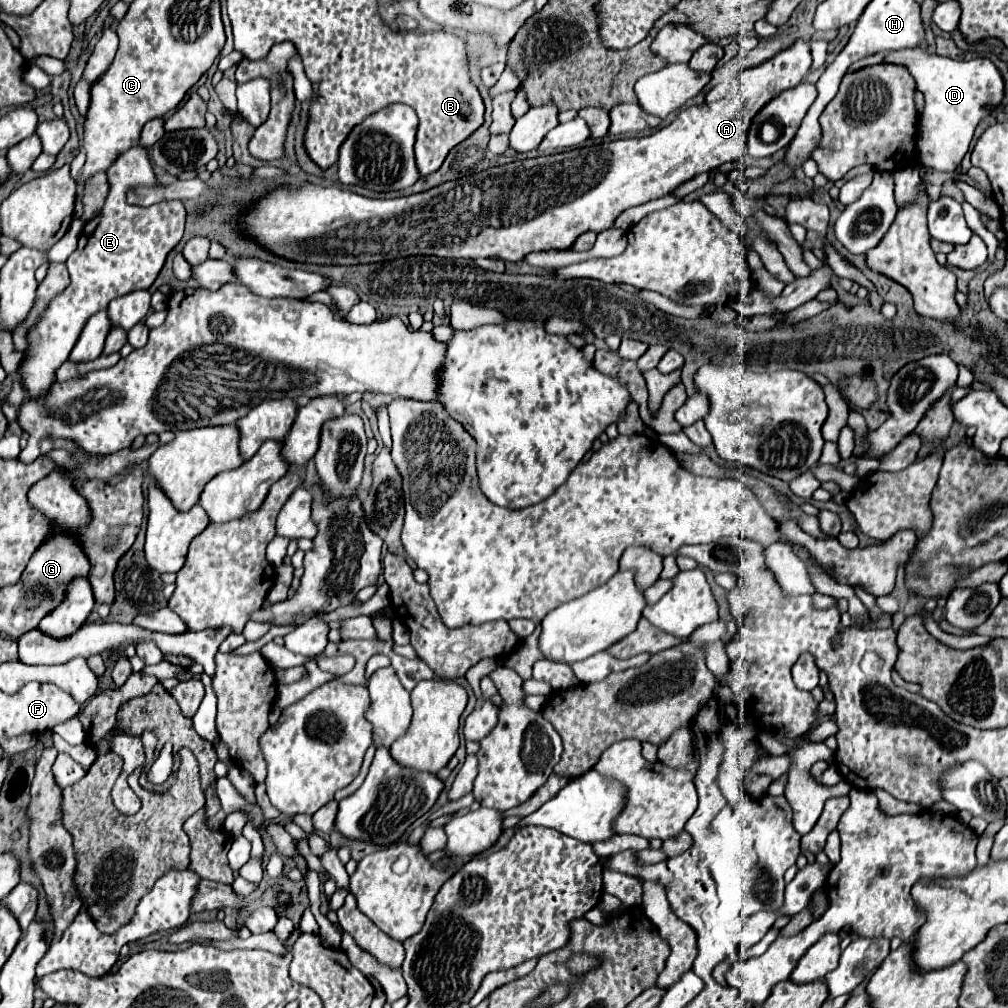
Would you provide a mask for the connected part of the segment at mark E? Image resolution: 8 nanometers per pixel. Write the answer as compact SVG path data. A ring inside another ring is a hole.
M131 147L123 151L107 169L107 177L111 191L103 211L85 223L79 247L67 259L71 285L63 295L57 295L51 301L39 325L29 335L29 349L25 351L27 359L23 359L19 371L29 397L39 397L49 391L57 367L67 361L91 313L105 309L115 297L127 295L135 289L149 289L165 265L169 251L175 249L183 237L185 207L181 201L161 201L151 207L131 207L125 201L125 193L131 187L157 183L147 149Z

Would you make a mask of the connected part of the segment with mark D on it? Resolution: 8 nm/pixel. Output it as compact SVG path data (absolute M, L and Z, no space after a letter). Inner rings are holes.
M923 47L901 49L901 51L883 51L861 59L849 67L847 73L859 71L869 65L893 63L903 65L915 77L919 91L925 97L925 107L919 119L917 131L917 155L921 165L933 167L937 171L955 171L955 167L965 157L969 143L973 139L977 123L989 115L1003 99L1003 77L989 59L971 59L955 61L949 57L927 55Z

